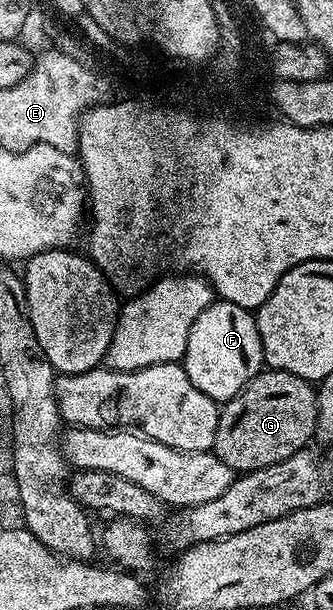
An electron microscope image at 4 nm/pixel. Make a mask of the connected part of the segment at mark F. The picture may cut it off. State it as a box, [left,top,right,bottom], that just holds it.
[181,299,265,403]

